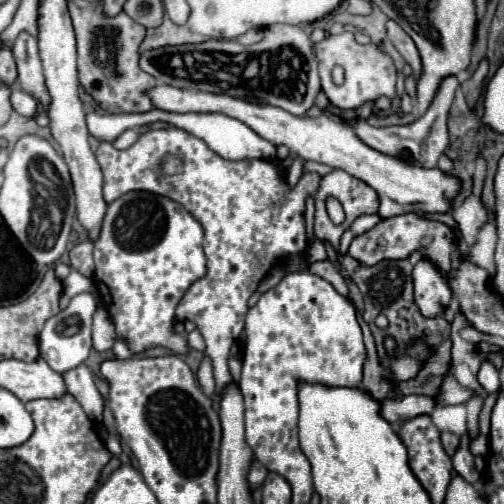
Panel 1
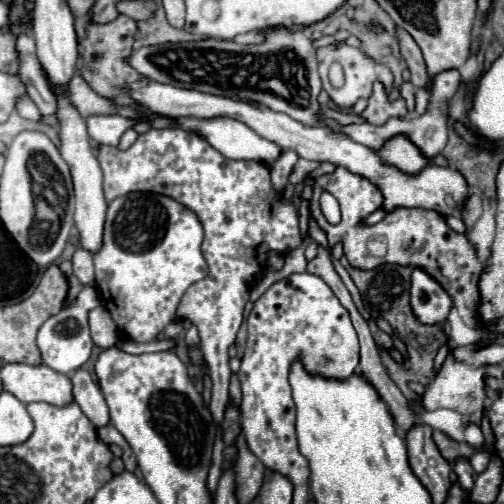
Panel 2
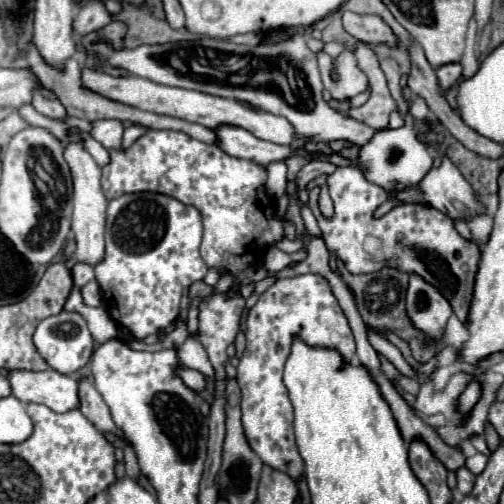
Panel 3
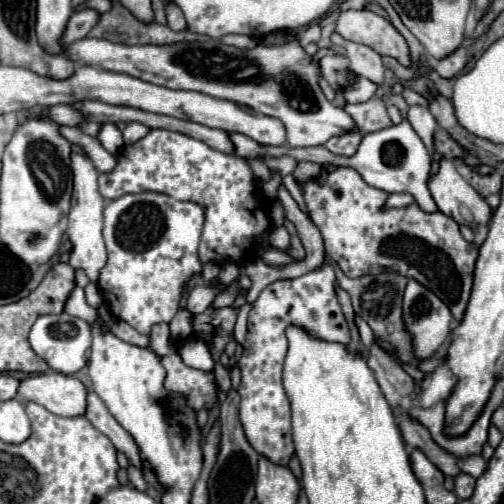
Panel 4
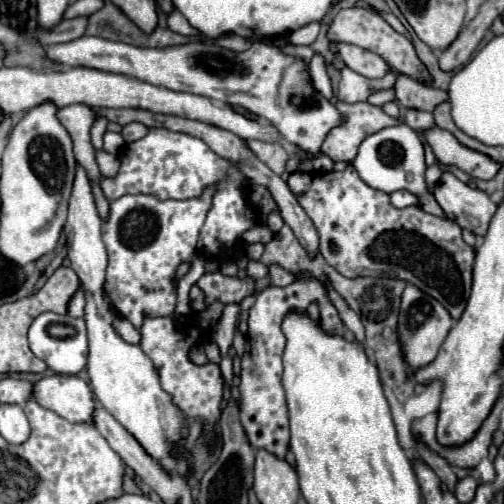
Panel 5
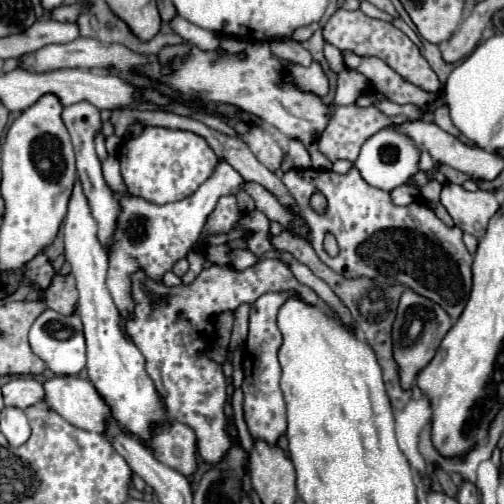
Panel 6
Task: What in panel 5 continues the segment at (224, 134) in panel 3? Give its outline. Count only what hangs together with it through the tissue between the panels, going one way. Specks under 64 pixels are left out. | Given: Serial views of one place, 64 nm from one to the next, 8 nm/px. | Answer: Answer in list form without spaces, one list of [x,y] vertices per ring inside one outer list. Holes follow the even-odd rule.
[[[396,124],[390,128],[384,128],[380,132],[374,132],[370,136],[364,138],[364,142],[358,148],[356,154],[356,172],[360,174],[360,178],[376,190],[382,190],[386,194],[396,192],[396,190],[408,190],[414,196],[418,196],[418,202],[422,206],[424,212],[434,214],[434,216],[442,216],[444,212],[442,208],[436,204],[434,196],[428,190],[428,184],[424,180],[426,174],[426,162],[424,162],[424,146],[418,138],[418,134],[406,124]]]

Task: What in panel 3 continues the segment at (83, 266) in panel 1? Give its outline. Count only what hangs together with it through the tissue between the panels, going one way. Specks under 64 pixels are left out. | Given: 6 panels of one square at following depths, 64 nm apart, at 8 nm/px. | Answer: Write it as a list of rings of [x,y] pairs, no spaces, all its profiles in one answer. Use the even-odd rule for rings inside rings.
[[[76,262],[74,268],[72,268],[72,278],[74,278],[74,284],[82,288],[82,286],[88,284],[90,280],[94,280],[94,268],[92,268],[90,264]]]

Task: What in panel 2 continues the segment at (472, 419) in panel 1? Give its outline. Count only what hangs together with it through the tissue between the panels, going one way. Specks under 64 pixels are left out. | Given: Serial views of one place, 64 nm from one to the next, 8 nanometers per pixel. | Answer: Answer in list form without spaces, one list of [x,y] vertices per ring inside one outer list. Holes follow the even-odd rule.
[[[470,422],[470,426],[466,428],[466,442],[470,444],[470,446],[474,446],[474,448],[482,448],[482,444],[484,444],[484,436],[482,436],[482,432],[480,432],[480,426],[476,426],[476,424],[472,424]]]

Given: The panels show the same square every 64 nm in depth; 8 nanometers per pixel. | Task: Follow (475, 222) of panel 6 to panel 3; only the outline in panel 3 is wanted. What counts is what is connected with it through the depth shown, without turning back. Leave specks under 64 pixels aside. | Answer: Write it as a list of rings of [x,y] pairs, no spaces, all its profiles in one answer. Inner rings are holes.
[[[442,158],[442,164],[438,168],[432,168],[424,176],[424,180],[420,180],[420,184],[408,186],[408,188],[402,188],[402,190],[394,190],[394,192],[388,192],[388,194],[398,198],[404,204],[426,204],[426,206],[432,206],[432,208],[444,212],[450,218],[464,218],[466,220],[466,218],[470,218],[470,214],[474,216],[476,212],[484,210],[476,202],[472,186],[466,182],[466,178],[460,174],[460,170],[448,158]]]

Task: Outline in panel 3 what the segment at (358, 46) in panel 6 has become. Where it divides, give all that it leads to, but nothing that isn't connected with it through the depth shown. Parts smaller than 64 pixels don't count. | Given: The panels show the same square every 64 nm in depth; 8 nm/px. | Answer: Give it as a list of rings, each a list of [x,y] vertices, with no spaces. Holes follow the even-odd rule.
[[[344,12],[344,28],[354,38],[364,42],[396,44],[396,36],[388,28],[388,24],[378,16],[360,16],[354,12]]]

